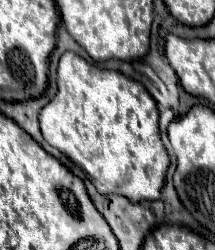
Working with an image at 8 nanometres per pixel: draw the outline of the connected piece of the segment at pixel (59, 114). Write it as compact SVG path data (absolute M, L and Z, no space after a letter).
M66 52L58 62L58 92L42 108L40 128L44 140L82 168L102 194L120 194L132 202L160 198L170 158L160 140L156 102L140 82L120 72L92 66L74 52Z

